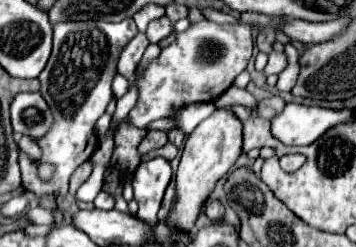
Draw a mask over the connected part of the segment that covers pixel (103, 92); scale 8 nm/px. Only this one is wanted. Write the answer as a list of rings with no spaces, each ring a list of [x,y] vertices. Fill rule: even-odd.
[[[124,19],[120,23],[108,21],[64,21],[54,25],[54,47],[48,59],[48,65],[40,73],[42,97],[48,101],[50,111],[54,115],[54,125],[46,137],[38,143],[44,151],[42,161],[54,163],[56,173],[50,181],[42,181],[36,175],[36,161],[32,161],[26,153],[20,153],[20,169],[22,169],[22,185],[36,195],[66,195],[68,179],[76,171],[76,167],[88,161],[98,145],[98,137],[94,131],[96,119],[104,115],[106,105],[112,101],[112,79],[116,77],[118,57],[124,45],[136,37],[138,27],[134,19]]]

